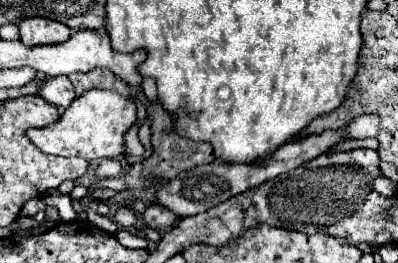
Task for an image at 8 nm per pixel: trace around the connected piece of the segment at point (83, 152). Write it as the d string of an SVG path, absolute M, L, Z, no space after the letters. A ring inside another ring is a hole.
M90 90L78 96L72 106L60 116L60 120L46 128L30 128L28 138L44 152L52 156L82 156L84 160L118 158L126 152L124 134L138 124L136 104L112 90Z

